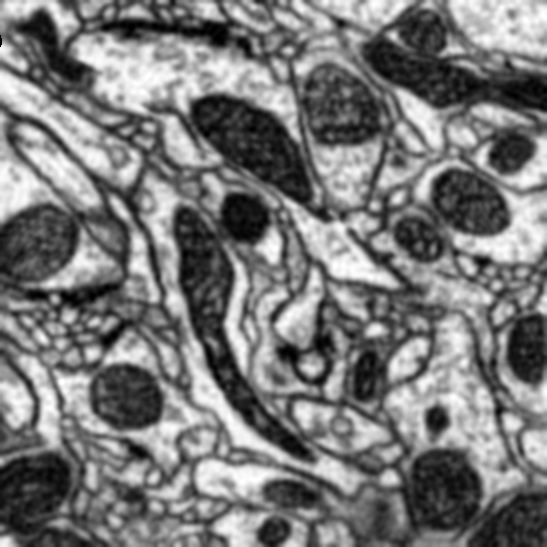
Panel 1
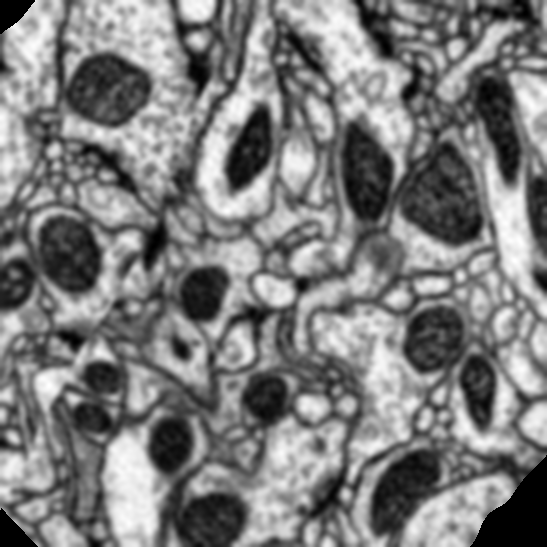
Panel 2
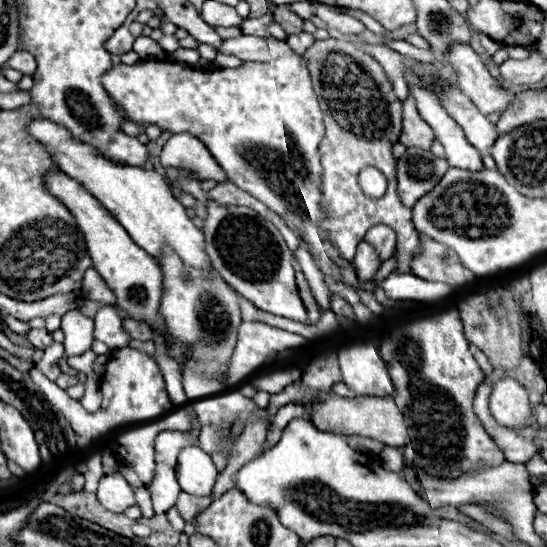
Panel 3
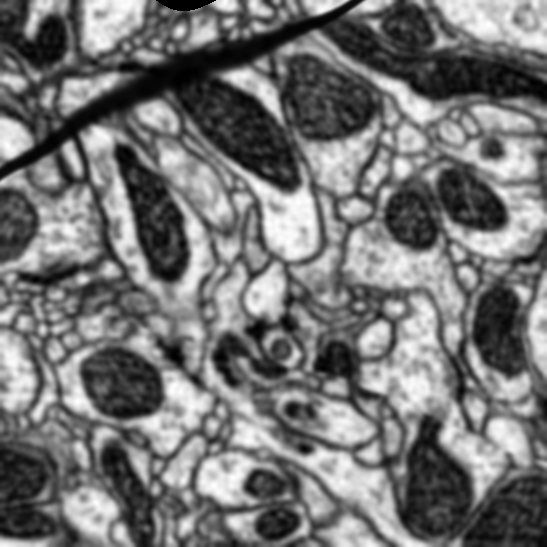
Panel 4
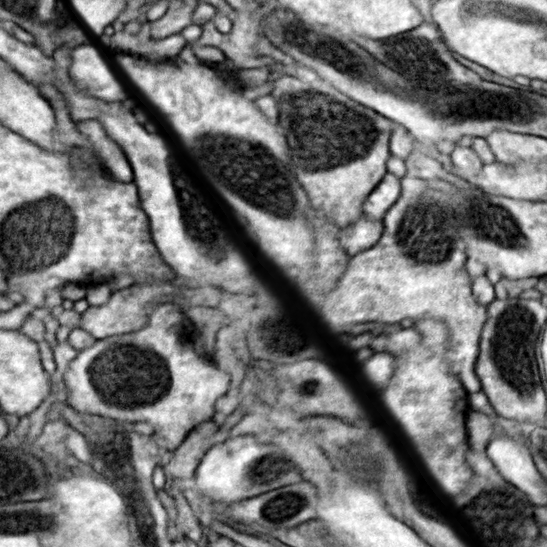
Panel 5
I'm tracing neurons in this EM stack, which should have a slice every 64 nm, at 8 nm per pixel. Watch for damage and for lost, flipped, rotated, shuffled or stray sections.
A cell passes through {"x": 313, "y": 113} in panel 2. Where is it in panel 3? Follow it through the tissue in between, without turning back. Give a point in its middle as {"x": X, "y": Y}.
{"x": 185, "y": 152}

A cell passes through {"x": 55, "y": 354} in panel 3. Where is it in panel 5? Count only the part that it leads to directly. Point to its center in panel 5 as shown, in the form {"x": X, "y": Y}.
{"x": 65, "y": 355}

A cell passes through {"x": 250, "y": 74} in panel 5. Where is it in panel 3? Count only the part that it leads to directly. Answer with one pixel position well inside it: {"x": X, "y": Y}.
{"x": 293, "y": 25}

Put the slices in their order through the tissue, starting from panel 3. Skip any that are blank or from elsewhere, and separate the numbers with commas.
3, 1, 4, 5, 2

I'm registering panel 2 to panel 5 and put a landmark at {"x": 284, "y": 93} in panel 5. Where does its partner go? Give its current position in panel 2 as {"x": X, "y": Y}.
{"x": 447, "y": 144}

